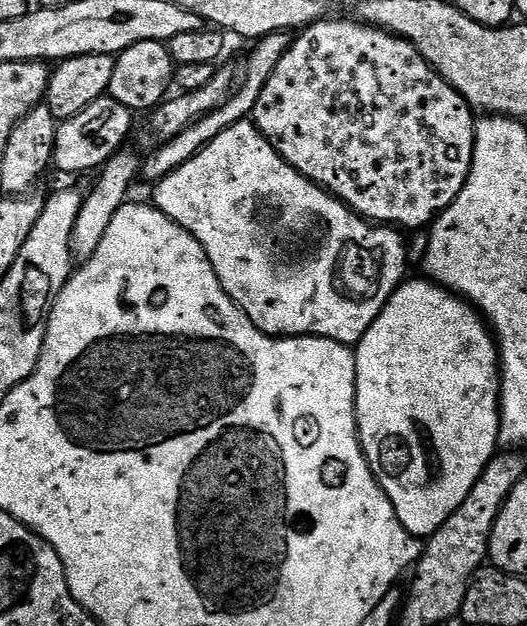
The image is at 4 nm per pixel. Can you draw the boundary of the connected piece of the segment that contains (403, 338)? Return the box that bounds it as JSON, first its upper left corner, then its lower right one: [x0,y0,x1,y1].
[355,278,501,537]

